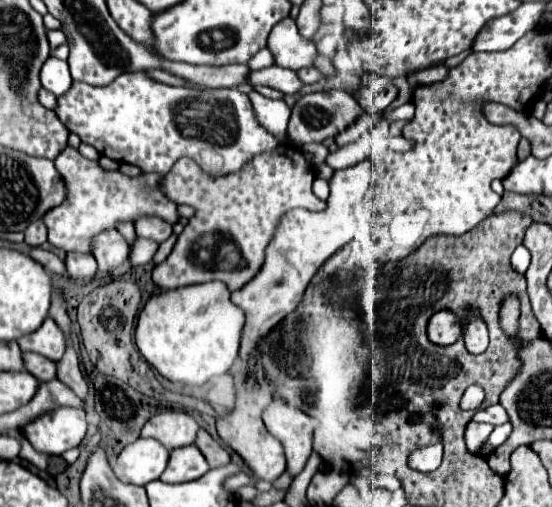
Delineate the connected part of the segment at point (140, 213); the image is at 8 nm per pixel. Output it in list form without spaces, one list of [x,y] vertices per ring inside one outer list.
[[[70,145],[60,151],[60,155],[54,159],[54,165],[62,179],[66,179],[68,187],[66,203],[50,209],[44,215],[44,223],[48,227],[48,243],[56,249],[66,253],[92,253],[92,239],[102,231],[116,229],[116,225],[122,221],[134,223],[140,217],[160,217],[174,225],[180,219],[178,207],[158,191],[160,175],[146,173],[128,177],[120,171],[104,171],[98,161],[82,157],[80,151]]]

